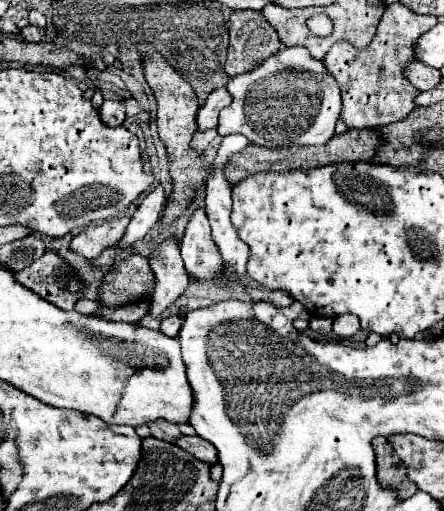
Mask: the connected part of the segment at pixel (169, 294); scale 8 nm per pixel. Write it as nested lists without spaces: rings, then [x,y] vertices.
[[[174,239],[164,241],[150,255],[150,267],[156,277],[156,287],[148,313],[152,317],[160,317],[186,291],[190,277],[188,273],[184,273],[184,263],[180,261],[180,247]]]

